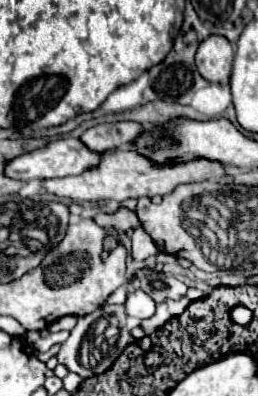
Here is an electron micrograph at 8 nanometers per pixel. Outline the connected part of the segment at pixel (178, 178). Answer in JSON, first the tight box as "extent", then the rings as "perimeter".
{"extent":[43,149,225,201],"perimeter":[[[119,149],[113,153],[103,153],[101,161],[97,167],[91,167],[79,175],[69,175],[69,177],[59,177],[59,179],[43,179],[43,187],[47,193],[57,195],[57,197],[67,197],[67,199],[77,199],[77,201],[105,201],[105,199],[115,199],[115,201],[125,201],[125,199],[139,199],[139,197],[155,197],[155,195],[167,195],[171,193],[179,183],[189,183],[189,181],[205,181],[205,179],[215,179],[225,175],[225,167],[215,161],[189,161],[189,163],[179,163],[173,167],[155,167],[149,163],[149,159],[141,157],[139,153],[131,149]]]}

